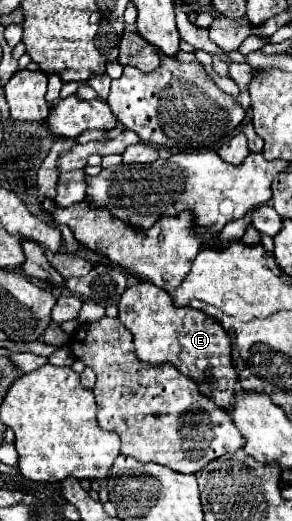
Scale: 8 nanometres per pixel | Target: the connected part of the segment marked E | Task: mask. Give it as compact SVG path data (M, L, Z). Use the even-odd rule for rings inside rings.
M141 281L129 287L119 299L119 321L133 333L139 361L151 365L171 363L183 375L199 383L201 395L207 395L217 407L231 409L239 375L231 363L231 339L219 321L197 309L175 307L173 299L161 287Z

